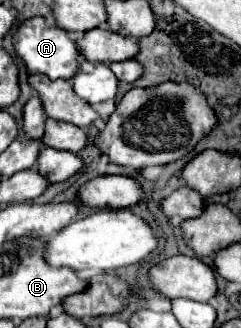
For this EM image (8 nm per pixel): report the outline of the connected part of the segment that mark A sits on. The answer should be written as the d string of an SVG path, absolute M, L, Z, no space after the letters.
M32 17L20 25L16 37L16 53L24 59L30 73L44 73L50 79L72 79L78 73L76 69L80 69L82 51L76 47L76 41L58 25L48 23L44 17Z

